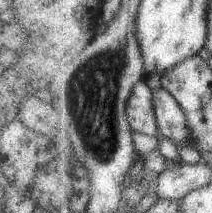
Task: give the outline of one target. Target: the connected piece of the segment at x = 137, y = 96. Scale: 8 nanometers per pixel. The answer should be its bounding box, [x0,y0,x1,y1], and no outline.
[128,79,161,137]

